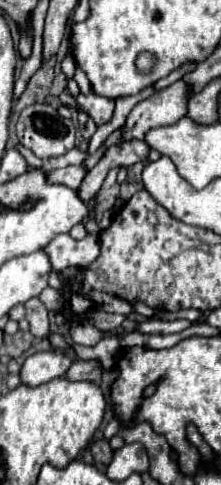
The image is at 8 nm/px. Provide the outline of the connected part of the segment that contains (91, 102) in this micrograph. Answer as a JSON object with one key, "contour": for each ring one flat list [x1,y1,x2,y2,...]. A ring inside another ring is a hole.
{"contour":[[80,93,77,97,77,101,81,106,83,112,87,112,89,116,94,120,97,126,105,124,111,120,115,109,115,100,111,100,95,93,82,96]]}

